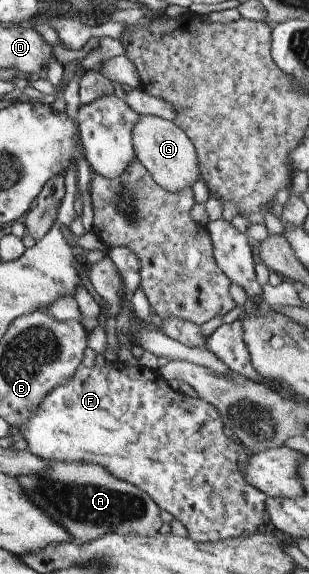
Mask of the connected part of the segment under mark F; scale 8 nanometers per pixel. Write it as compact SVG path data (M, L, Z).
M116 360L112 363L105 362L103 368L100 369L95 366L88 369L80 364L64 385L56 386L48 395L44 396L39 406L28 416L28 421L17 428L17 432L19 432L19 437L23 436L27 440L27 450L47 462L91 463L104 468L113 478L137 487L141 492L147 494L159 509L165 510L175 520L179 520L193 542L204 543L253 535L253 532L263 524L263 514L266 509L264 502L267 496L244 479L244 463L247 462L248 452L244 451L241 444L235 442L233 438L223 435L222 425L223 422L214 406L197 397L189 397L178 390L174 391L157 371L143 368L140 365L126 367Z

